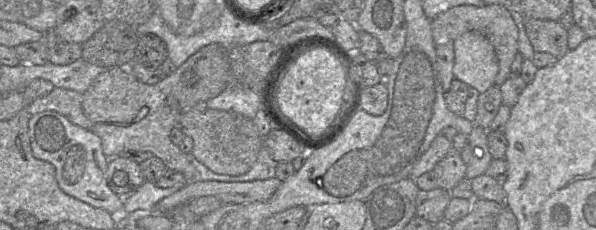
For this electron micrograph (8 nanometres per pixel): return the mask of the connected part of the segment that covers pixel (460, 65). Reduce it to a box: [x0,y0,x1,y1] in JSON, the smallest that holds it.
[454,31,499,93]

